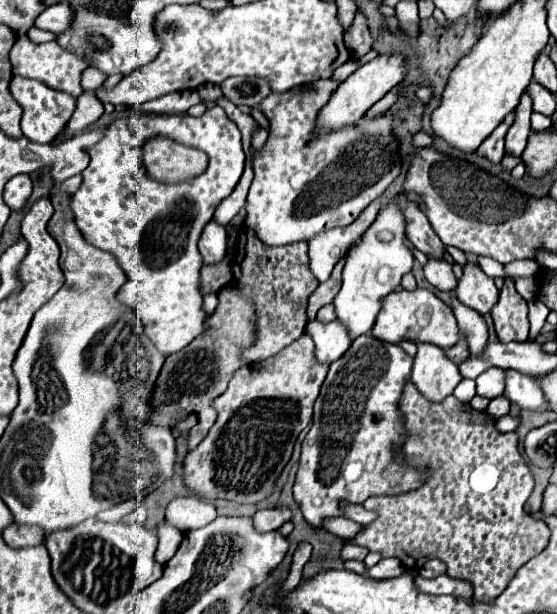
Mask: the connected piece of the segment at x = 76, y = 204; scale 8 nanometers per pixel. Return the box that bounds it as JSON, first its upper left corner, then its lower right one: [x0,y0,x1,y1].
[71,107,245,355]

